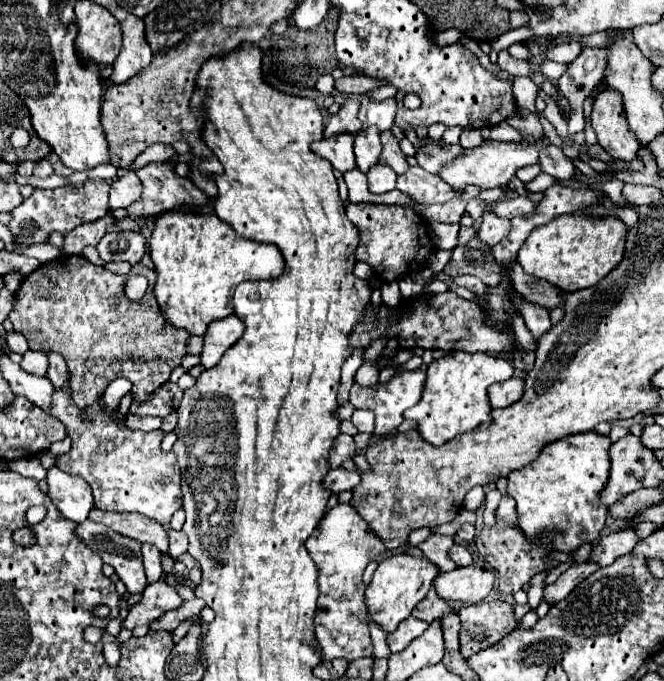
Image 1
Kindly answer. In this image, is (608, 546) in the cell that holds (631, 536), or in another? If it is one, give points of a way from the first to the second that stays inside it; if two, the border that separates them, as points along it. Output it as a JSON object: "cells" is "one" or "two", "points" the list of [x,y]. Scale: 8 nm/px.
{"cells":"one","points":[[619,539]]}

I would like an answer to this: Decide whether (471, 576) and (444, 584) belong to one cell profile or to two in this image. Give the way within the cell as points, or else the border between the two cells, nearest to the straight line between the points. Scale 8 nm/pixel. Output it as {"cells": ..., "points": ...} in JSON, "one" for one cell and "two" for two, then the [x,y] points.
{"cells":"one","points":[[457,583]]}

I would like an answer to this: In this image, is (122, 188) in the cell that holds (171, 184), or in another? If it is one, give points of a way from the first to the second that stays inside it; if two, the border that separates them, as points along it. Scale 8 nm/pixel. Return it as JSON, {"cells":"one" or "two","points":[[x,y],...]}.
{"cells":"two","points":[[127,209],[133,201],[136,201],[141,196],[143,190],[143,184],[135,170]]}

